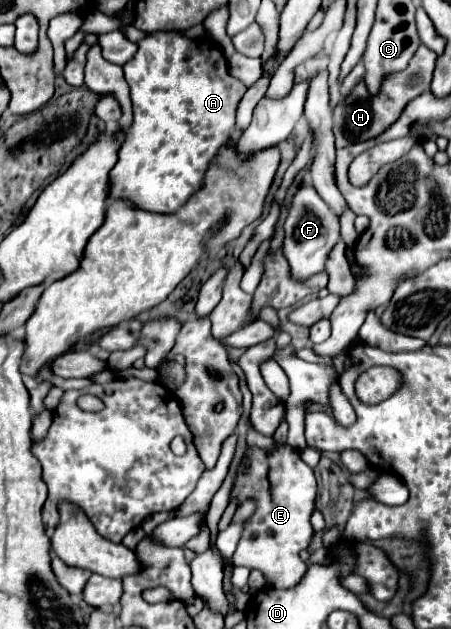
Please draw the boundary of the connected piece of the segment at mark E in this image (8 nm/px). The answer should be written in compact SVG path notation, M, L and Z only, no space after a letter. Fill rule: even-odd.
M277 445L269 453L259 447L247 447L245 457L249 457L251 467L245 471L241 463L231 497L237 497L239 503L247 497L255 499L257 511L245 525L243 537L233 553L233 565L259 569L265 579L273 581L273 587L291 589L293 585L299 585L303 573L307 573L307 563L301 561L299 551L309 549L315 535L309 521L315 511L315 475L289 445Z

